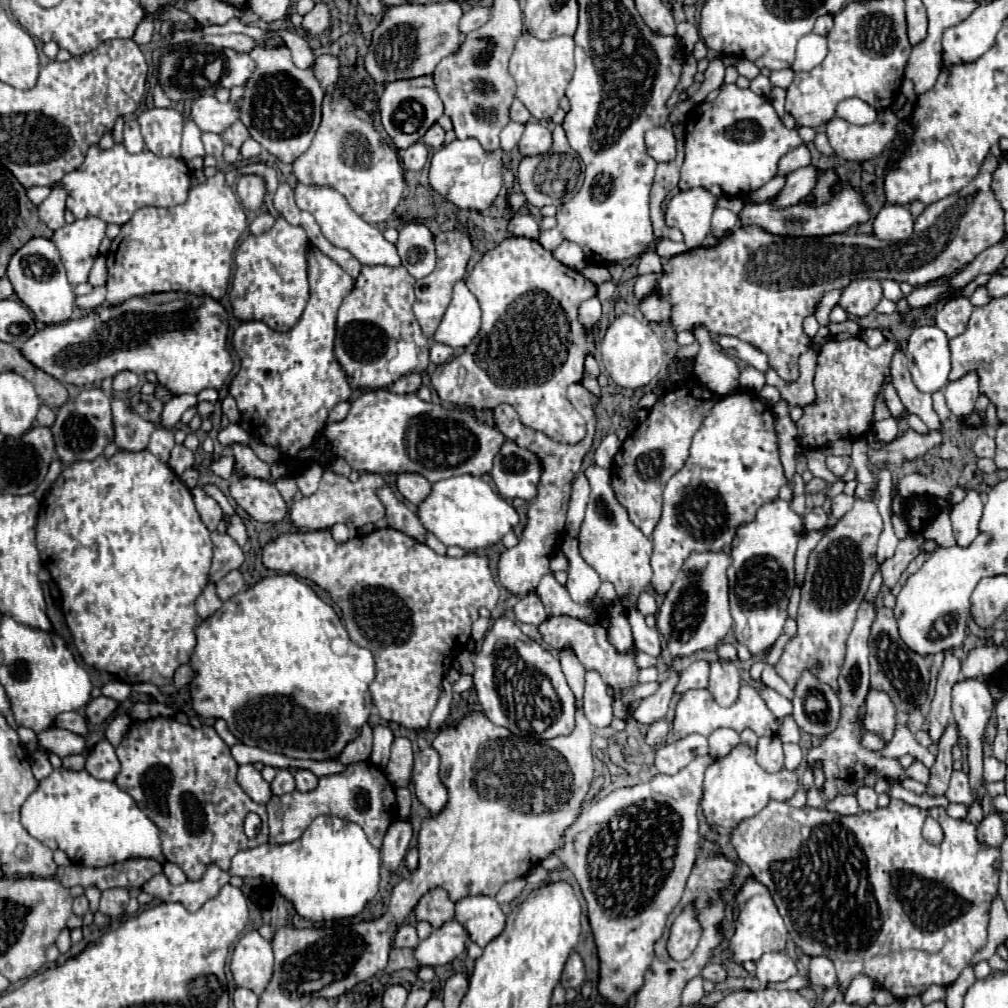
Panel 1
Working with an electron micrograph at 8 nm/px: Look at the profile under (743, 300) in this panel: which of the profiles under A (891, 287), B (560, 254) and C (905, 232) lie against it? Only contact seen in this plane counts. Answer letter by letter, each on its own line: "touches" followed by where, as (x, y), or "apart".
A: touches (892, 280)
B: apart
C: touches (896, 241)

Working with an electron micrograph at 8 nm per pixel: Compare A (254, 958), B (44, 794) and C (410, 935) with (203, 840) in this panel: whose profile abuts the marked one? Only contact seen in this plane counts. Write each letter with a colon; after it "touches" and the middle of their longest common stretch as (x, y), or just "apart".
A: apart
B: touches (146, 816)
C: apart

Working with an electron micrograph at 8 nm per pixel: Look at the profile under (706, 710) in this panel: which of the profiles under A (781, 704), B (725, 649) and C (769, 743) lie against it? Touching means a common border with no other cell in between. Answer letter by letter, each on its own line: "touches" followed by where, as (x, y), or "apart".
A: touches (767, 706)
B: apart
C: touches (767, 735)

